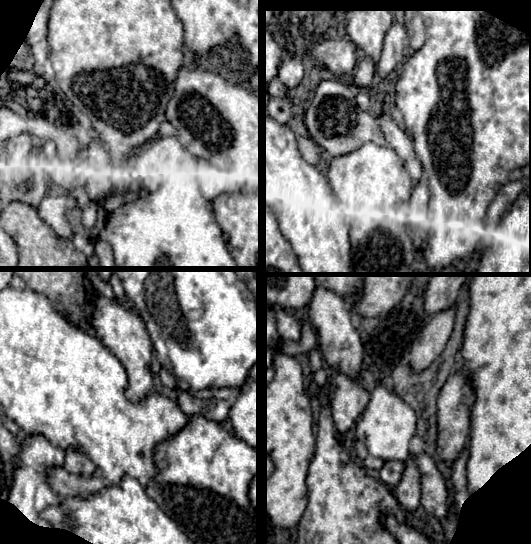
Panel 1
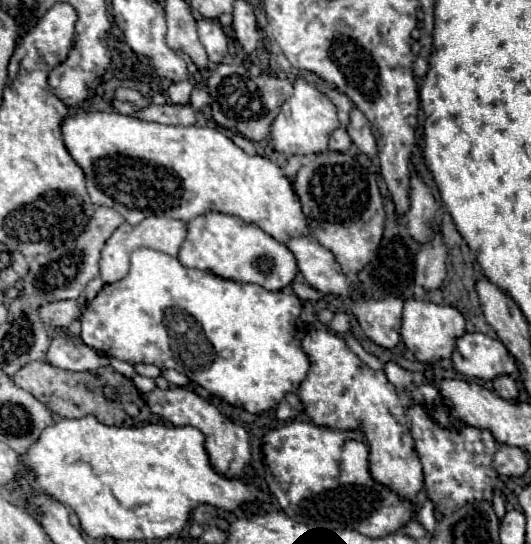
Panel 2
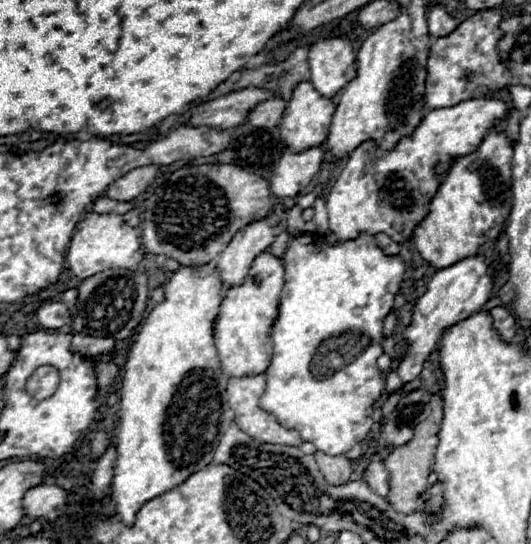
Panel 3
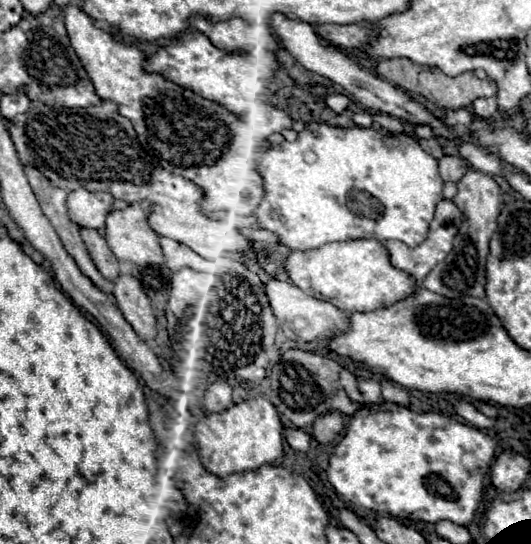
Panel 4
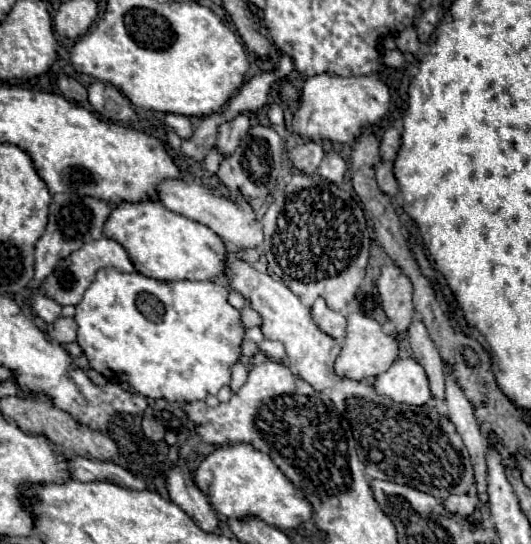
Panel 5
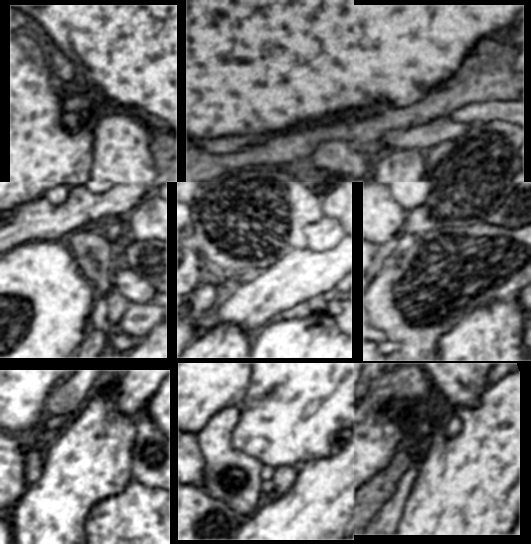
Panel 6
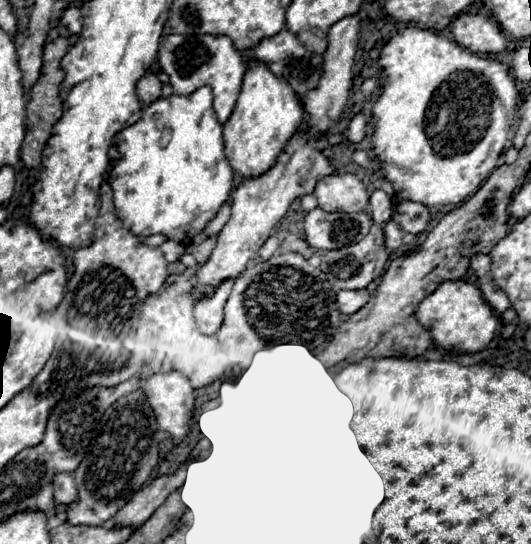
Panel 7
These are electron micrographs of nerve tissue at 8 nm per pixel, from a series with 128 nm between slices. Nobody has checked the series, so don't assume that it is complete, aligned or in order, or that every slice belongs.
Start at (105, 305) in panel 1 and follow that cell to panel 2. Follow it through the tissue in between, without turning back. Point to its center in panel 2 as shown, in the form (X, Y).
(228, 445)

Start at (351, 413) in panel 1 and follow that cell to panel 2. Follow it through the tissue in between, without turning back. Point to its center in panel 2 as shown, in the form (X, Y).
(380, 319)

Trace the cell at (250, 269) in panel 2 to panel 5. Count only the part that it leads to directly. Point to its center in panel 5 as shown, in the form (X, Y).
(164, 246)

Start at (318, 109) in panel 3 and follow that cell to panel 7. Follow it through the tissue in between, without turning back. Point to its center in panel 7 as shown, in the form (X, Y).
(167, 334)

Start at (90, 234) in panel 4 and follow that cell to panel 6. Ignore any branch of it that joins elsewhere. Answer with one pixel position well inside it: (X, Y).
(429, 135)

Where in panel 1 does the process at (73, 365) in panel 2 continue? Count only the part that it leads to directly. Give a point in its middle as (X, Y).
(52, 210)

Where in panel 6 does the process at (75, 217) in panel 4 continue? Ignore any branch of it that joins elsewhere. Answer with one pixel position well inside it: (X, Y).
(397, 176)

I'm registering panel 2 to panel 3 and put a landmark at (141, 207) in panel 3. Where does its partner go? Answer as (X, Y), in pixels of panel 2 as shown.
(343, 155)

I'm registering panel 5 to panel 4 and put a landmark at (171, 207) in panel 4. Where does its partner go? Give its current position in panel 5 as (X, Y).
(342, 361)

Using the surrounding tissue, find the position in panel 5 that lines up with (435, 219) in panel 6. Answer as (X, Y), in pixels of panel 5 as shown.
(349, 419)

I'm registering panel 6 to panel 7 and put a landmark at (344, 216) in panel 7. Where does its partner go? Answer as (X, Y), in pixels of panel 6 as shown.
(156, 280)

